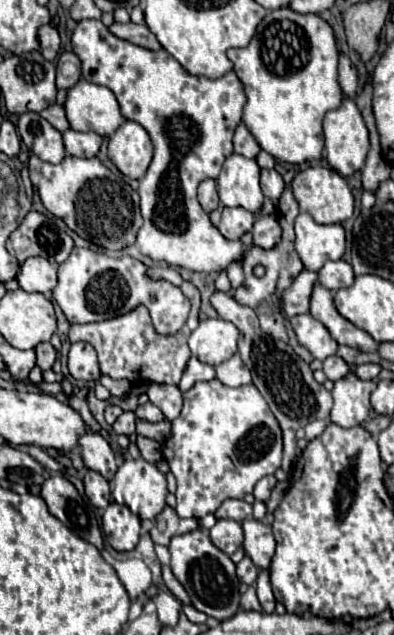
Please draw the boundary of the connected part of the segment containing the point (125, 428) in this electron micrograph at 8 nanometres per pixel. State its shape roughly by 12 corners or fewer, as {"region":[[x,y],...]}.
{"region":[[122,412],[112,424],[116,434],[136,432],[136,414]]}

